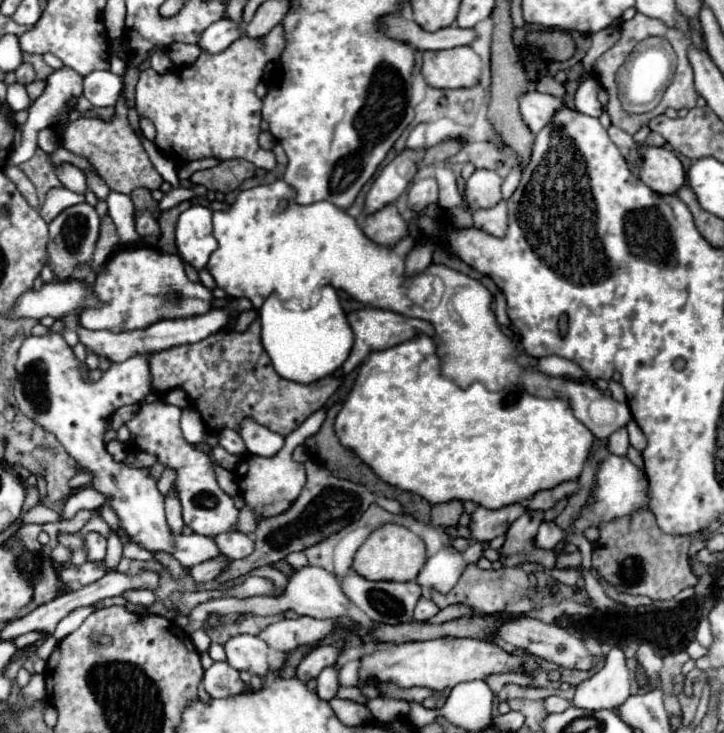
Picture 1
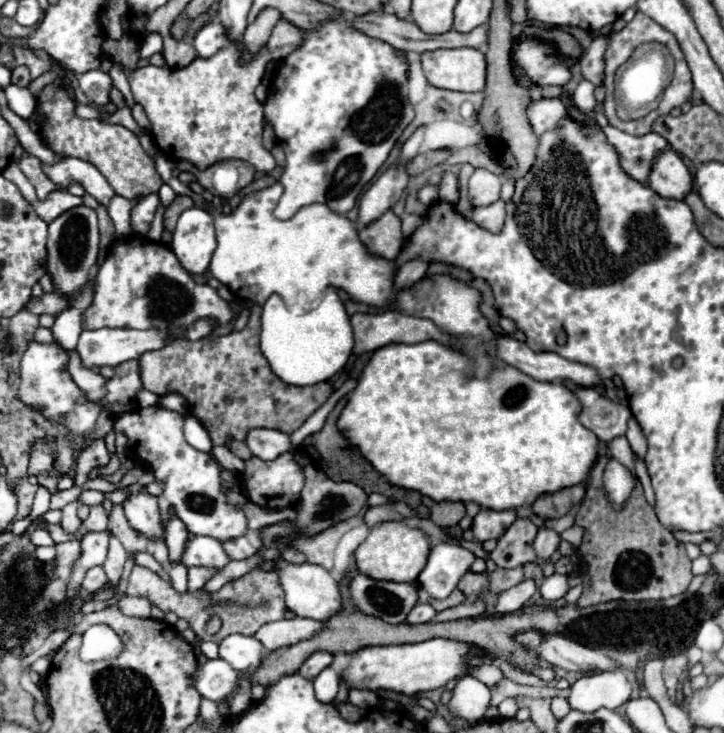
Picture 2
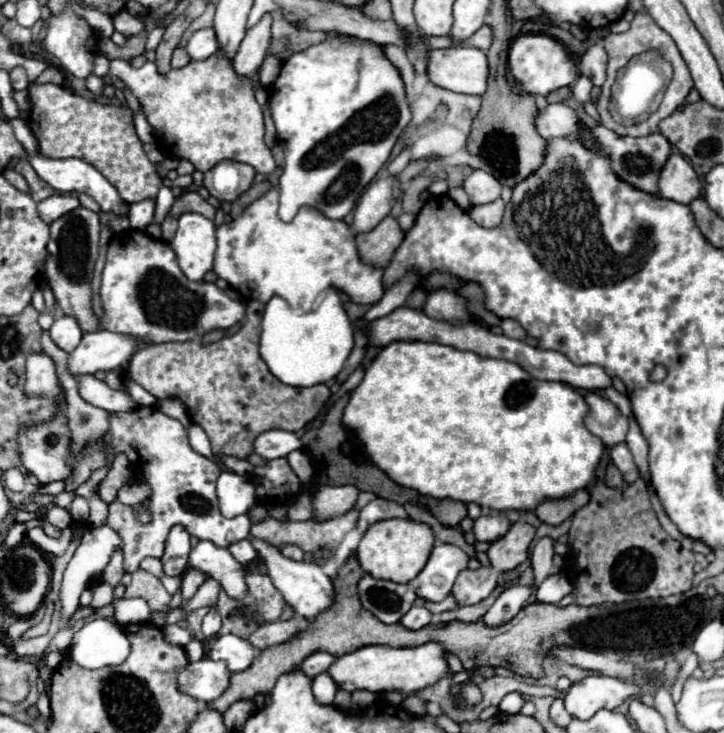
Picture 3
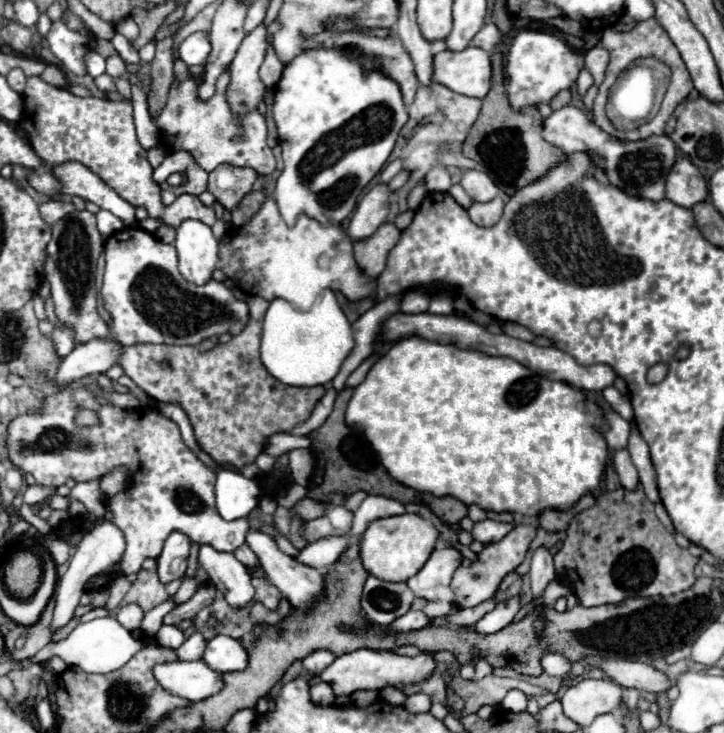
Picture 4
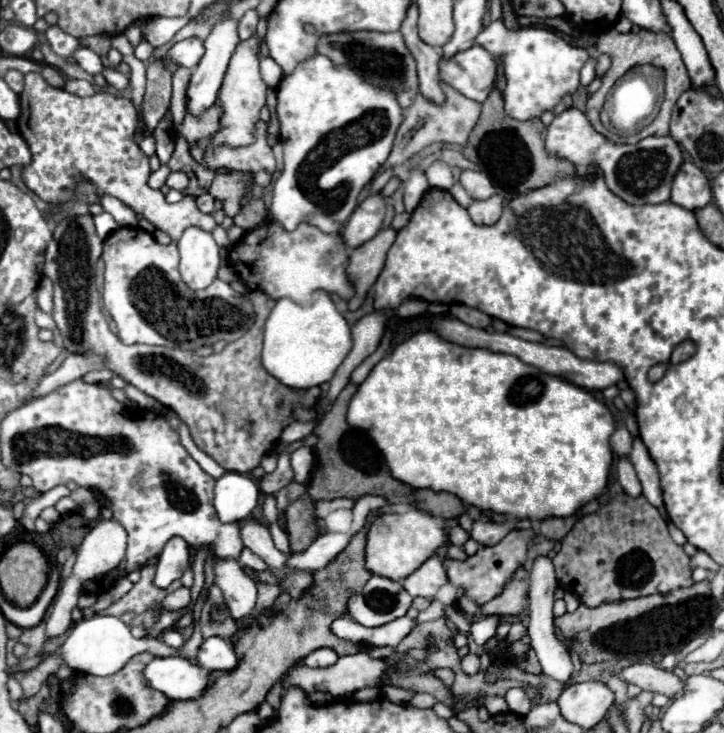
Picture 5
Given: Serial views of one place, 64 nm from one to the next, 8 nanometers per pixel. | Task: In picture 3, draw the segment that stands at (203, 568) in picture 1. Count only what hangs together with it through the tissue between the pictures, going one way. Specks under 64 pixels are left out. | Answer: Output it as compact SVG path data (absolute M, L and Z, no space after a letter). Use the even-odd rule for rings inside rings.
M188 568L188 572L182 576L182 588L180 588L182 598L184 598L184 600L190 600L206 578L208 578L208 576L206 576L204 572L200 572L200 570L196 570L196 568Z

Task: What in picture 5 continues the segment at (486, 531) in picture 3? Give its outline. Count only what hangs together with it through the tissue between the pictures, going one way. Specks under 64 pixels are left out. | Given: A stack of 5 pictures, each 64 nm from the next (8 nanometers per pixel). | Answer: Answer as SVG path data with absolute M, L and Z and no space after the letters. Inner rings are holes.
M476 520L470 536L472 536L478 544L482 544L482 546L492 546L492 544L498 544L498 542L500 542L510 530L514 530L516 526L518 526L516 520L508 520L508 522L504 522L504 524Z

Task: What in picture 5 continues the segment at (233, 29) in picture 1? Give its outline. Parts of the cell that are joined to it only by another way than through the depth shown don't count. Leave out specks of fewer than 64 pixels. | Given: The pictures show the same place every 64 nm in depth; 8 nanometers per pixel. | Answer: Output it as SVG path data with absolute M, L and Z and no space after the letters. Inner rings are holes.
M188 38L188 40L182 40L178 44L174 44L168 54L166 54L166 62L174 62L178 66L184 66L184 68L194 68L200 60L200 56L204 54L204 46L202 46L202 40L198 38Z

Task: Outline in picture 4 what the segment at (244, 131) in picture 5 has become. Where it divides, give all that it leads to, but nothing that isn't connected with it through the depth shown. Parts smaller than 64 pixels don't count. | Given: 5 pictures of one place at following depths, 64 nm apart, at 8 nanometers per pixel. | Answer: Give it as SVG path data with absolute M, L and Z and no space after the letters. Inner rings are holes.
M258 26L242 40L228 68L230 84L226 88L226 100L232 114L238 120L242 120L246 114L256 110L256 106L262 102L262 96L266 92L266 86L258 76L258 68L264 60L266 46L268 46L266 28Z

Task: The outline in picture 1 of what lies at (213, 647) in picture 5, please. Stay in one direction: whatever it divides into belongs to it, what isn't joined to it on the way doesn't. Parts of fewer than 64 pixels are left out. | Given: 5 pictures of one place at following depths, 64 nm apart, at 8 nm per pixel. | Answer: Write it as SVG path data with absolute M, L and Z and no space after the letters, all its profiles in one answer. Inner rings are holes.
M240 634L224 644L226 662L236 670L246 670L260 678L268 672L268 646L258 636Z

